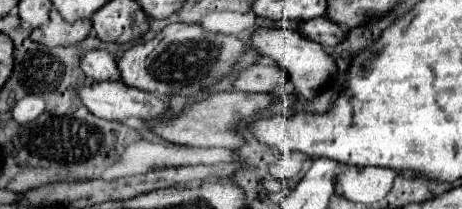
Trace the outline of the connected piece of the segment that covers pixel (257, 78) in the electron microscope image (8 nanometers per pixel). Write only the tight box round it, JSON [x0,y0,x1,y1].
[234,63,288,93]

